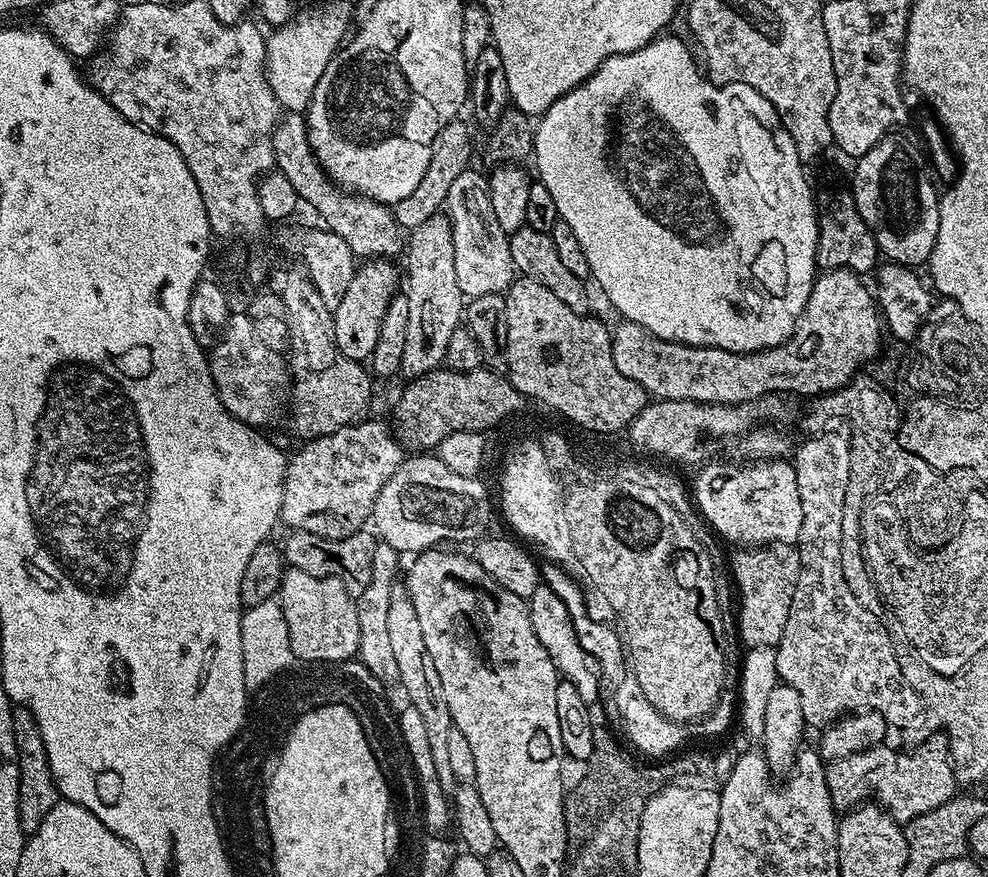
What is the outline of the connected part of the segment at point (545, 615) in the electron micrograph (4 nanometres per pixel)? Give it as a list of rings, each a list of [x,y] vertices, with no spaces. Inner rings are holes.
[[[541,586],[534,590],[534,594],[527,601],[527,606],[530,622],[534,626],[534,634],[538,634],[538,642],[542,642],[542,646],[546,646],[557,673],[577,688],[578,694],[582,694],[582,702],[586,702],[590,706],[595,705],[595,700],[600,696],[600,688],[602,689],[600,667],[593,656],[578,642],[578,638],[574,634],[574,626],[570,622],[570,614],[566,610],[562,598],[558,598],[558,594],[554,594],[554,590]]]

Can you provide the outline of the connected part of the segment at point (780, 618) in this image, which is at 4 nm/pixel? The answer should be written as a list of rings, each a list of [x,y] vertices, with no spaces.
[[[769,544],[767,546],[744,546],[730,560],[730,576],[738,593],[738,636],[745,640],[749,649],[768,647],[775,649],[782,634],[786,630],[786,622],[790,618],[790,606],[794,602],[794,590],[798,586],[800,573],[799,547],[790,544]]]

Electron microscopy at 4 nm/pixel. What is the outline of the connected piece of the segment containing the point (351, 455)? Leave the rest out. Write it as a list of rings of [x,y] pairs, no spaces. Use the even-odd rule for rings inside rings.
[[[368,419],[301,443],[301,448],[290,456],[280,507],[280,520],[288,523],[289,529],[337,540],[365,527],[382,486],[390,482],[394,470],[398,470],[406,458],[405,449],[393,429],[380,420]],[[310,512],[324,512],[328,520],[310,520]]]

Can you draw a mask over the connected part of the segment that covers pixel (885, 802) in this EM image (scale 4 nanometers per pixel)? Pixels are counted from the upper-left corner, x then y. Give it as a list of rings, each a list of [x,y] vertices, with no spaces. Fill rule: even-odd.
[[[934,734],[929,735],[927,739],[929,740],[926,741],[925,744],[921,746],[920,752],[914,753],[913,756],[907,756],[907,754],[904,752],[895,752],[895,750],[892,748],[884,748],[885,746],[873,746],[864,749],[863,752],[852,752],[851,755],[849,756],[835,757],[835,759],[831,761],[832,764],[829,763],[824,770],[824,773],[826,774],[826,786],[830,790],[830,798],[832,799],[833,808],[837,810],[851,810],[857,807],[857,805],[859,805],[861,801],[863,801],[865,798],[871,797],[868,795],[870,795],[871,792],[873,792],[873,794],[877,796],[873,797],[875,797],[875,799],[879,801],[879,803],[883,805],[883,807],[887,808],[888,811],[892,813],[892,817],[894,817],[896,823],[901,826],[907,826],[907,824],[909,824],[915,816],[921,816],[922,814],[926,814],[930,810],[934,810],[938,806],[942,806],[947,800],[951,800],[953,796],[957,795],[958,783],[957,783],[957,773],[953,769],[952,761],[951,759],[946,758],[950,752],[949,741],[944,738],[941,738],[941,740],[937,740],[940,738]]]

